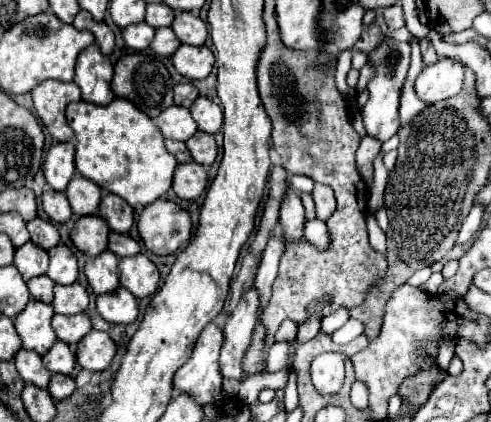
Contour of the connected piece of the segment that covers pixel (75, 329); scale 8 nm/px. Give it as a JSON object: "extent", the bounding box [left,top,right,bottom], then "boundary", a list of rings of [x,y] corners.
{"extent":[53,312,91,346],"boundary":[[[85,312],[73,314],[73,316],[55,314],[53,316],[53,330],[61,342],[75,346],[91,330],[91,322],[89,322],[89,316]]]}

